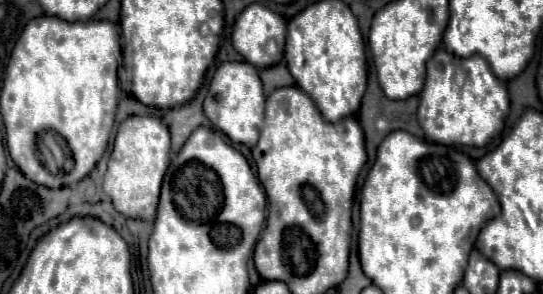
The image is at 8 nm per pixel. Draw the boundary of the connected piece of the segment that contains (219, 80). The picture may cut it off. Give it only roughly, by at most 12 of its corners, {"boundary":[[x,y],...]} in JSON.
{"boundary":[[223,62],[203,110],[217,130],[253,148],[265,118],[257,68]]}

